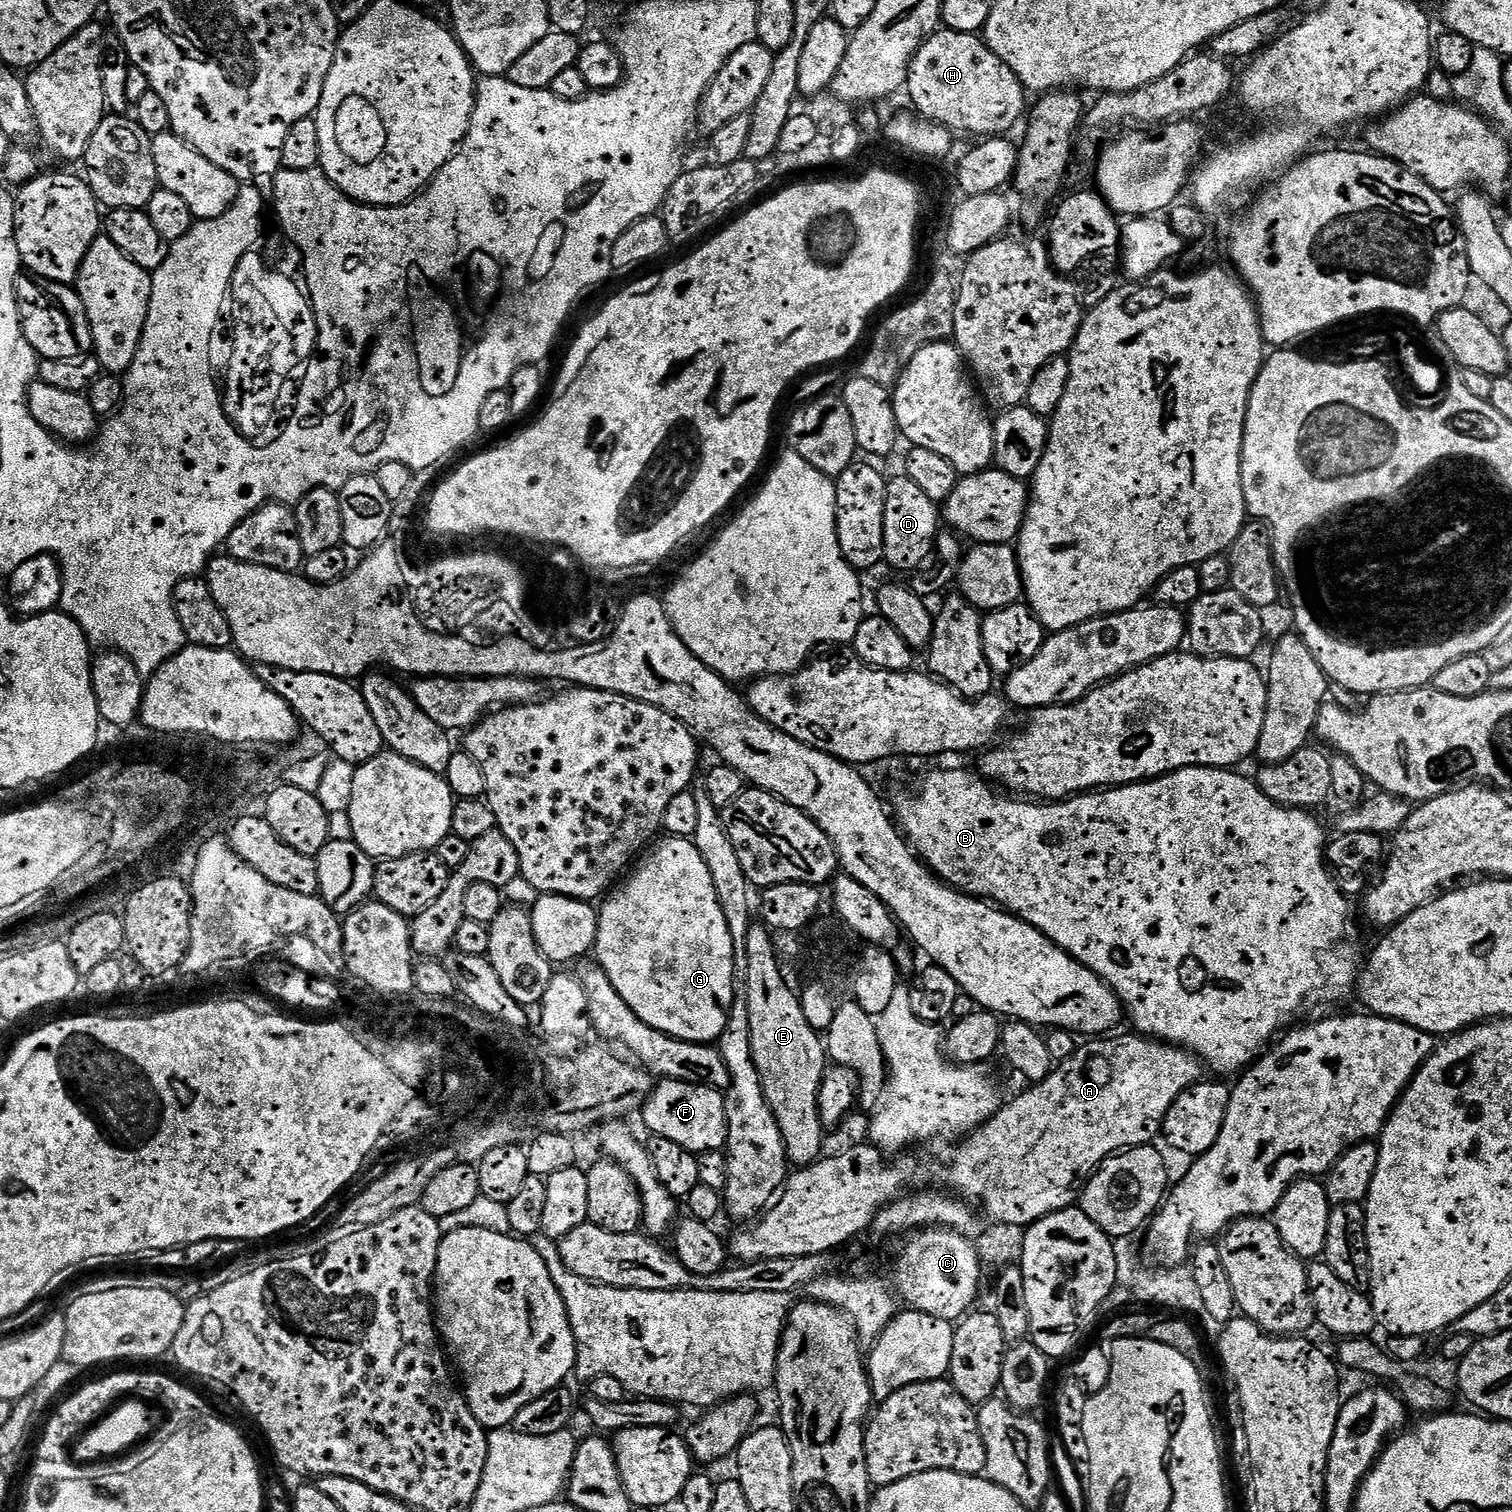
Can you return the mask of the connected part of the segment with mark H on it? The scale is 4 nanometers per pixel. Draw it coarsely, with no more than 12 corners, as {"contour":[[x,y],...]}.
{"contour":[[933,32],[908,67],[925,120],[1000,138],[1024,84],[971,32]]}

